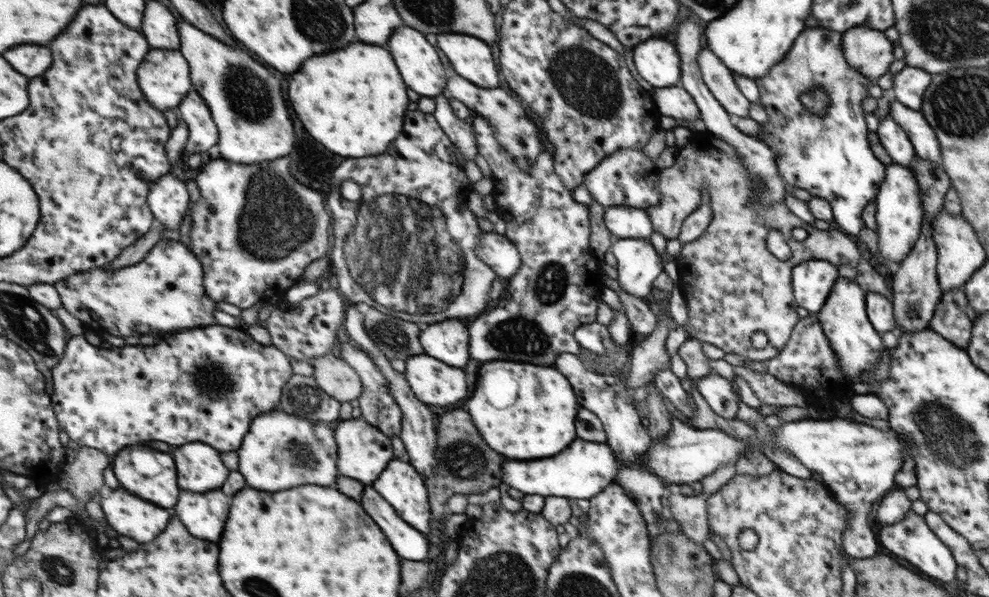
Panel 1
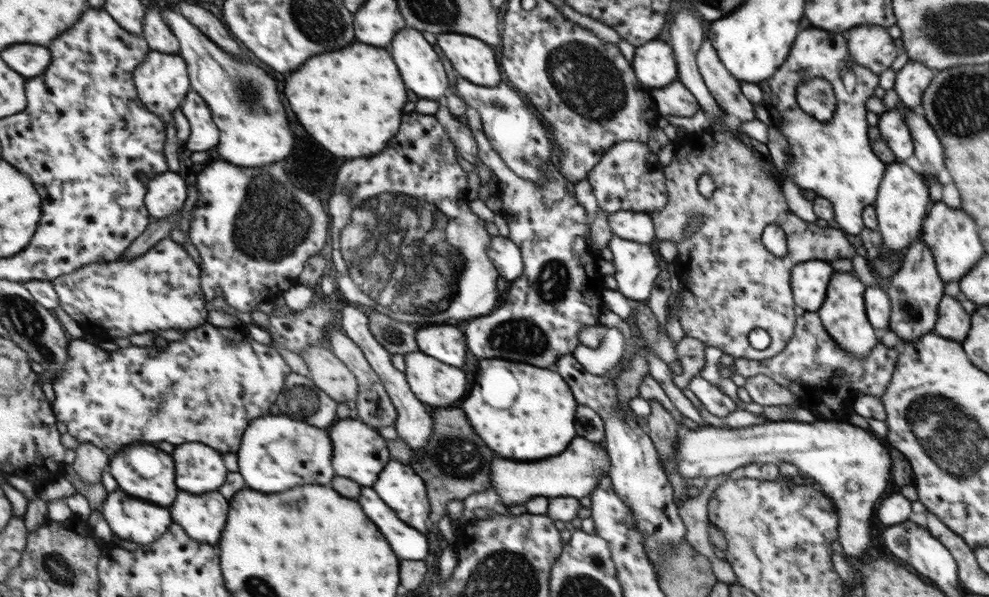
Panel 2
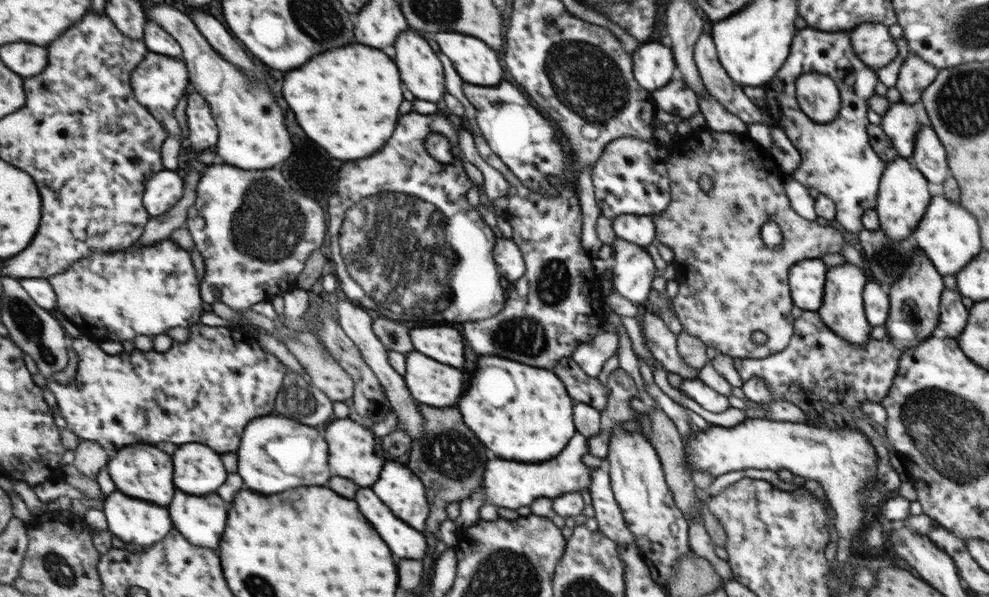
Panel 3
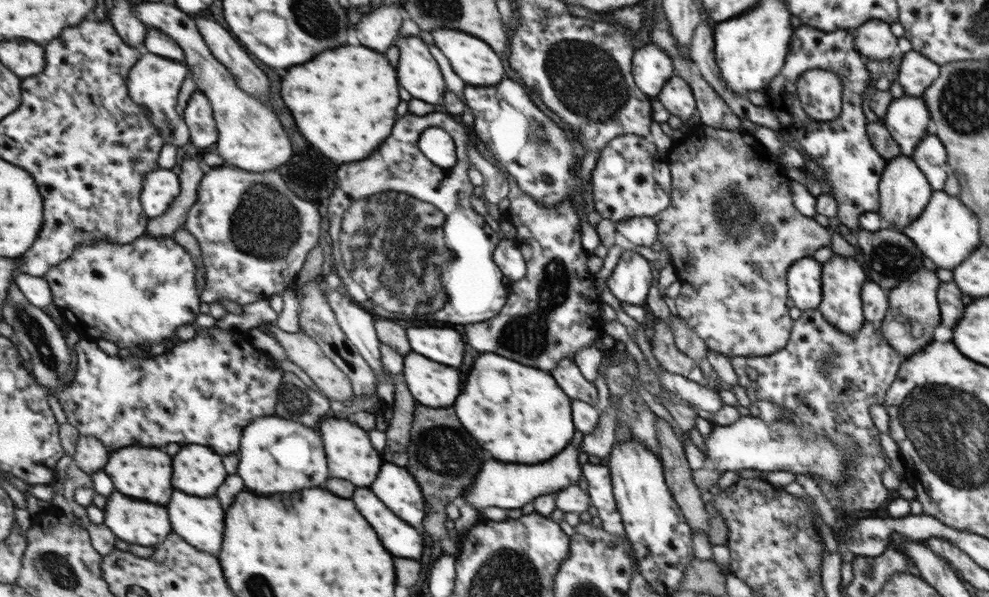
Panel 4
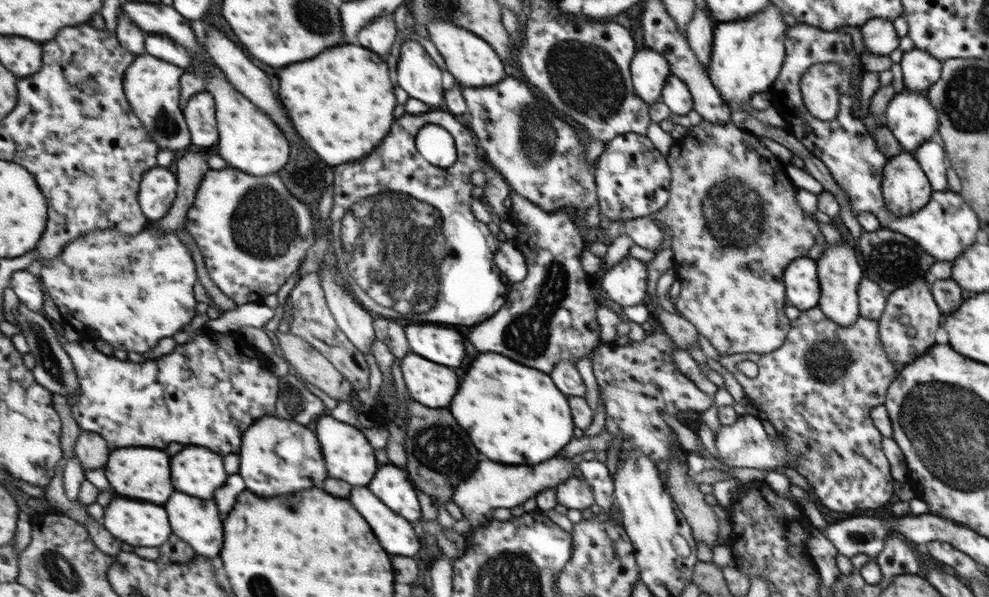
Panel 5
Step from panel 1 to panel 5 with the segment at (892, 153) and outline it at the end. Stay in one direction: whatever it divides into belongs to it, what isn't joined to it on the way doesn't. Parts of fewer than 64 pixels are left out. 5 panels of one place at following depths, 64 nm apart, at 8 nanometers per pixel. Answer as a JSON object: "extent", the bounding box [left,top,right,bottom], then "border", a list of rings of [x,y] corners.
{"extent":[883,88,939,154],"border":[[[903,88],[903,92],[895,94],[891,98],[891,102],[887,104],[883,126],[891,130],[893,138],[899,142],[903,152],[913,154],[923,142],[927,142],[937,132],[937,128],[939,128],[939,114],[933,108],[933,104],[929,102],[925,92],[915,92],[915,90]]]}

